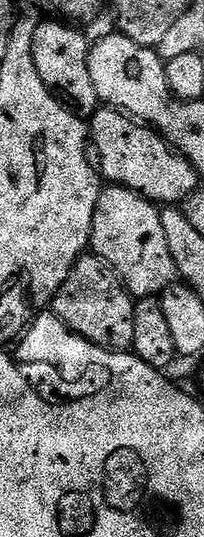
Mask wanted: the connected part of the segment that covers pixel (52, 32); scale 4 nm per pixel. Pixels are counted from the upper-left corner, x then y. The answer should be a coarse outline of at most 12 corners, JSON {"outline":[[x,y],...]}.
{"outline":[[69,22],[38,23],[33,58],[49,91],[97,113],[91,41]]}

